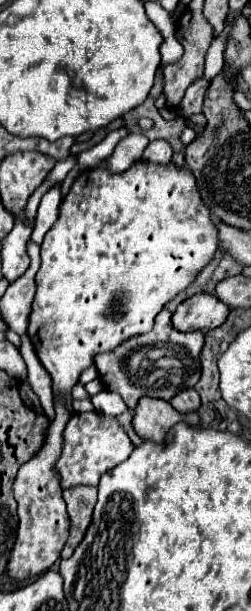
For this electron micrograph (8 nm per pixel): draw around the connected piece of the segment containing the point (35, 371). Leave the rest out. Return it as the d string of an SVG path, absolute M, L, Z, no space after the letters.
M27 336L21 338L21 356L29 368L29 384L33 388L33 392L39 396L41 400L41 406L45 410L45 416L47 416L49 423L55 418L55 412L53 412L53 391L52 380L47 374L47 370L43 368L43 364L39 362L33 346L31 346L31 340Z

